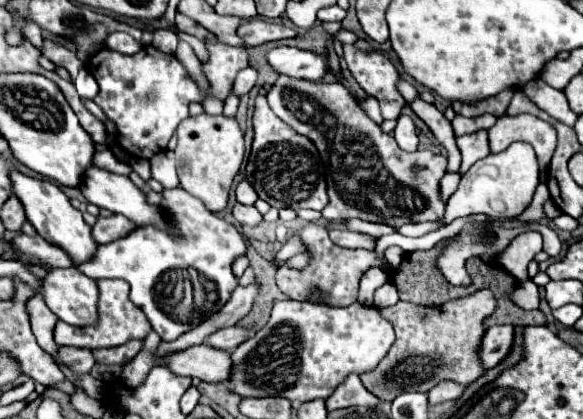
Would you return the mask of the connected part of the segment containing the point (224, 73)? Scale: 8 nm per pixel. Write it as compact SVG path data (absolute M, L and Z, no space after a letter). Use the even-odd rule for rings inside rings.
M206 41L206 45L208 45L208 61L202 63L202 71L210 83L208 97L226 101L236 73L242 67L248 67L250 55L242 47L228 47L214 41Z

